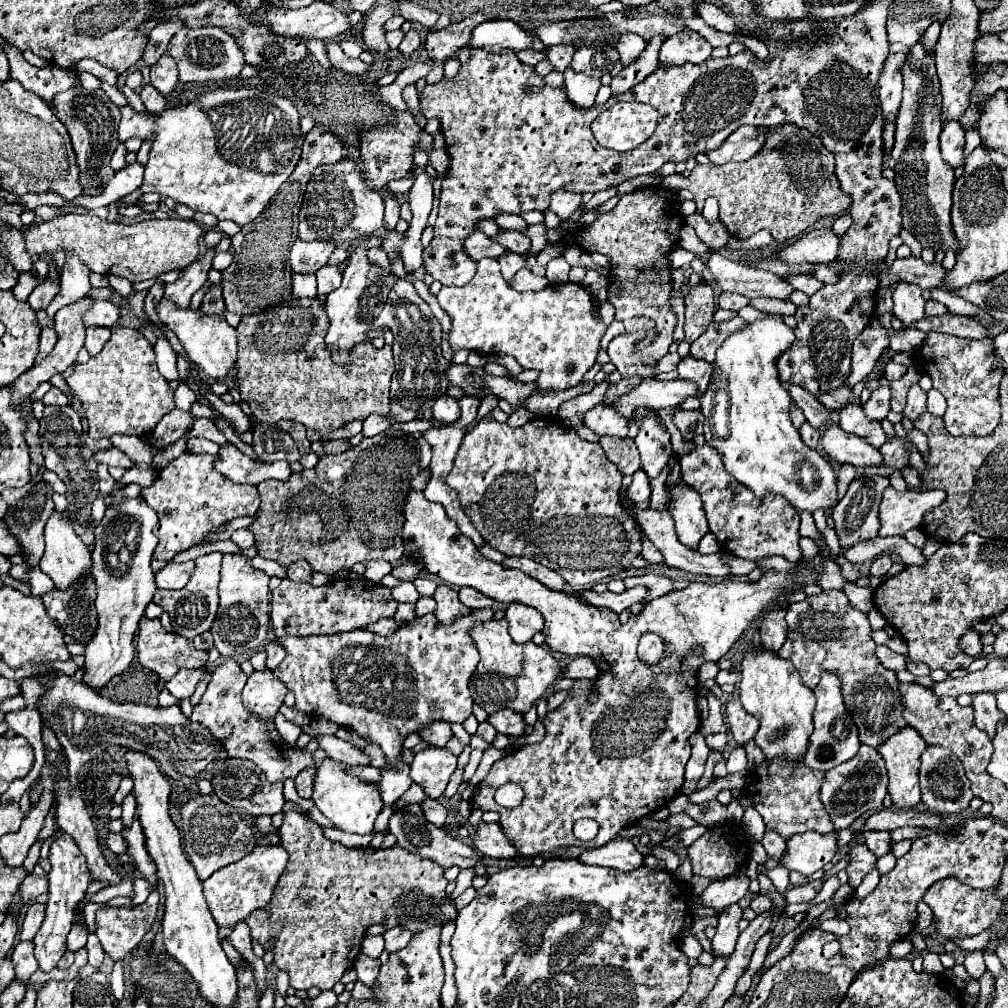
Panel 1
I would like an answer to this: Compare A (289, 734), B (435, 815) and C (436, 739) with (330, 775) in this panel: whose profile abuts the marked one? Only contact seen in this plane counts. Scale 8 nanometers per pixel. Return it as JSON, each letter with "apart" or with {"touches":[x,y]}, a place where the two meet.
{"A":"apart","B":"apart","C":"apart"}

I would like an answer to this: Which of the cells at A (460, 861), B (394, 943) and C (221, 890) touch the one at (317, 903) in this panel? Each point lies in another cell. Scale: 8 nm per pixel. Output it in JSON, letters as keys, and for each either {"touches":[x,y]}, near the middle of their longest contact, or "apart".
{"A":{"touches":[419,855]},"B":{"touches":[402,927]},"C":{"touches":[276,882]}}

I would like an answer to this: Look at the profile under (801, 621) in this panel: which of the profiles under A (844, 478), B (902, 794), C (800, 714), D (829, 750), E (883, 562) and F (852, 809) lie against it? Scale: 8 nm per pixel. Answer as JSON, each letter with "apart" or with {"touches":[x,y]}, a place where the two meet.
{"A":"apart","B":{"touches":[892,735]},"C":{"touches":[794,669]},"D":{"touches":[843,700]},"E":"apart","F":{"touches":[869,745]}}

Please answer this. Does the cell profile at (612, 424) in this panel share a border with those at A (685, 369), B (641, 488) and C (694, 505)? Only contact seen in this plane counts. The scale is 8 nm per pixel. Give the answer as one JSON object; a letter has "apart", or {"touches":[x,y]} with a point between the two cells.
{"A":"apart","B":"apart","C":"apart"}

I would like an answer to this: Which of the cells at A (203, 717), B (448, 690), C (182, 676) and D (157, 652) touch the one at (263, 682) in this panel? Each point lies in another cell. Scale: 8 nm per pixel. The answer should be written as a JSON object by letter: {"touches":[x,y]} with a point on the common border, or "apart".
{"A":{"touches":[246,706]},"B":{"touches":[280,680]},"C":"apart","D":"apart"}

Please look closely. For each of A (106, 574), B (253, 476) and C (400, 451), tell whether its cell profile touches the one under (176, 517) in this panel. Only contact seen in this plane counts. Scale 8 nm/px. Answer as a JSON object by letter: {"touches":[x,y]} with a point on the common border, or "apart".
{"A":{"touches":[155,525]},"B":{"touches":[228,477]},"C":{"touches":[260,500]}}

